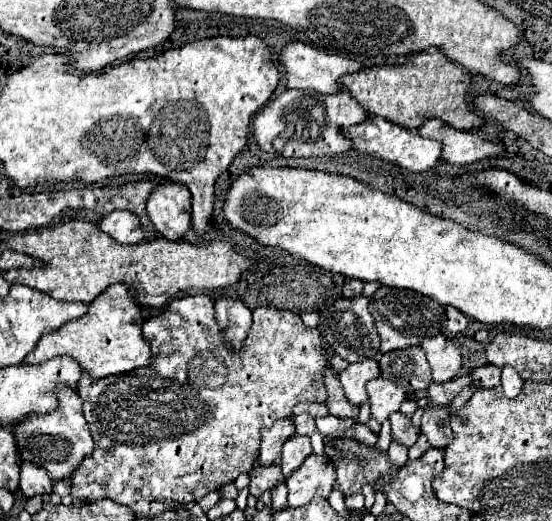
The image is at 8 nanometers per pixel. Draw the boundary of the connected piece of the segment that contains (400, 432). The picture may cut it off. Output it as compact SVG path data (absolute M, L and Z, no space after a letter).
M393 412L389 416L389 422L391 422L391 436L395 442L403 444L405 448L411 448L417 440L417 430L413 428L411 420L405 418L401 412Z

